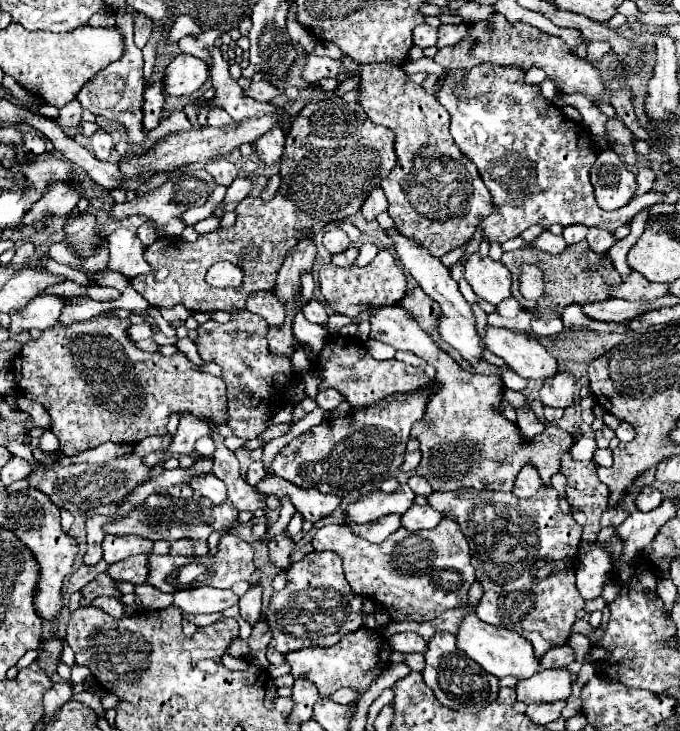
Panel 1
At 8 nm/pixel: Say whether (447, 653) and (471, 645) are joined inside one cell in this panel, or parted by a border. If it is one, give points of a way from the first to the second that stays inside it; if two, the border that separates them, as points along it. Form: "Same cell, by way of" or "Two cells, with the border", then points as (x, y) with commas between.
Two cells, with the border (455, 634), (456, 646), (461, 650), (461, 653), (468, 656), (476, 664), (479, 664), (486, 672), (497, 676), (499, 679)

